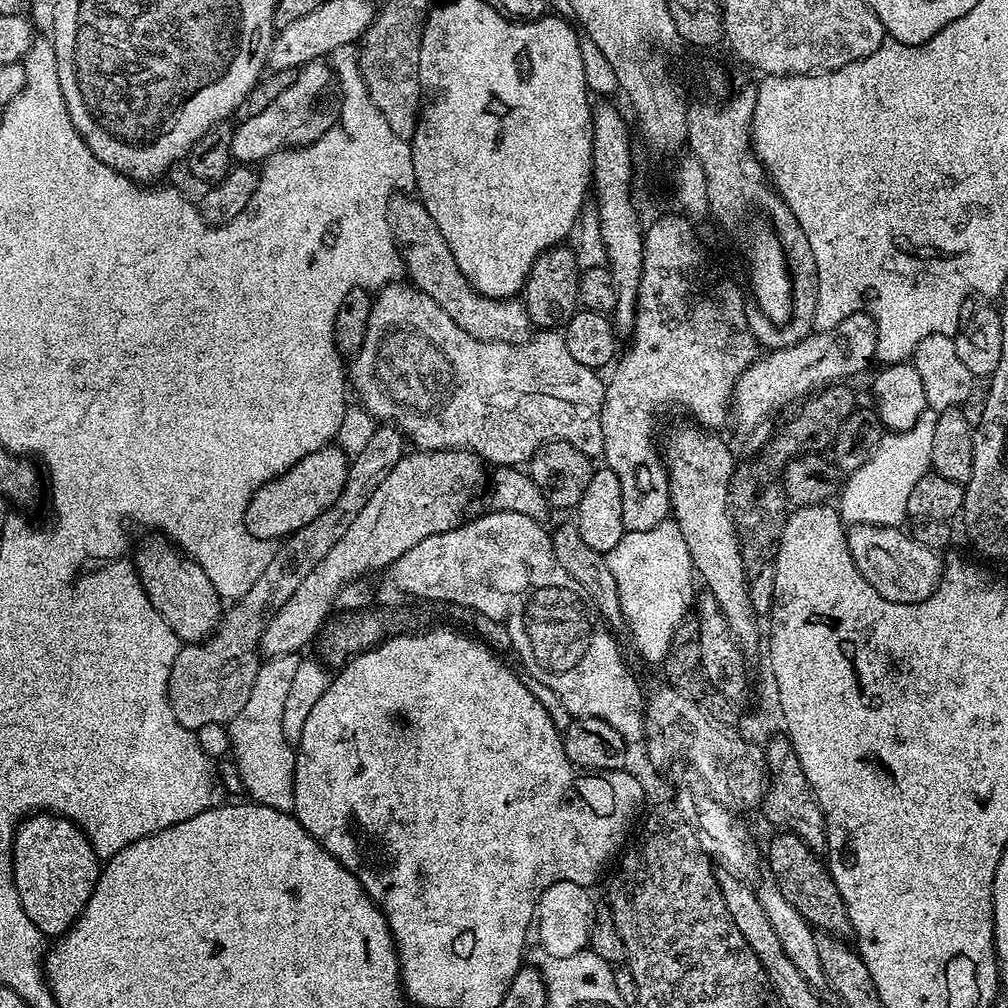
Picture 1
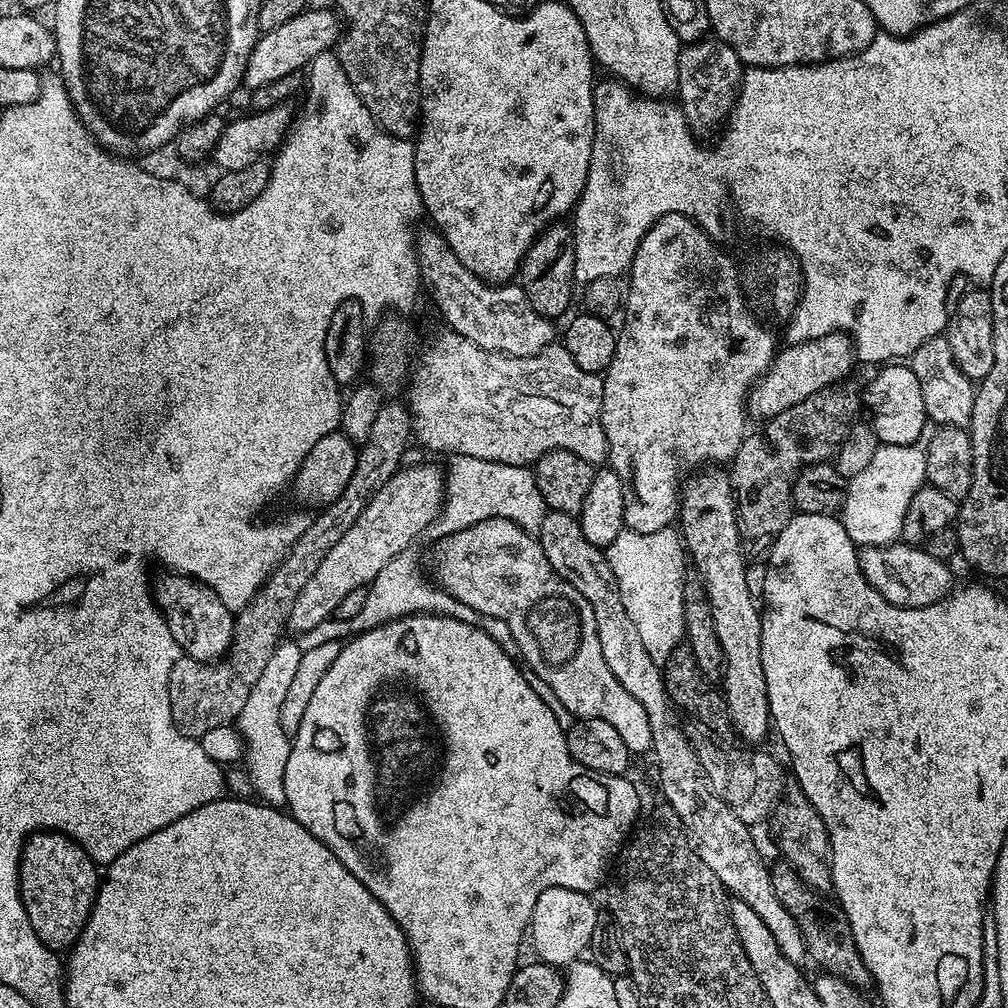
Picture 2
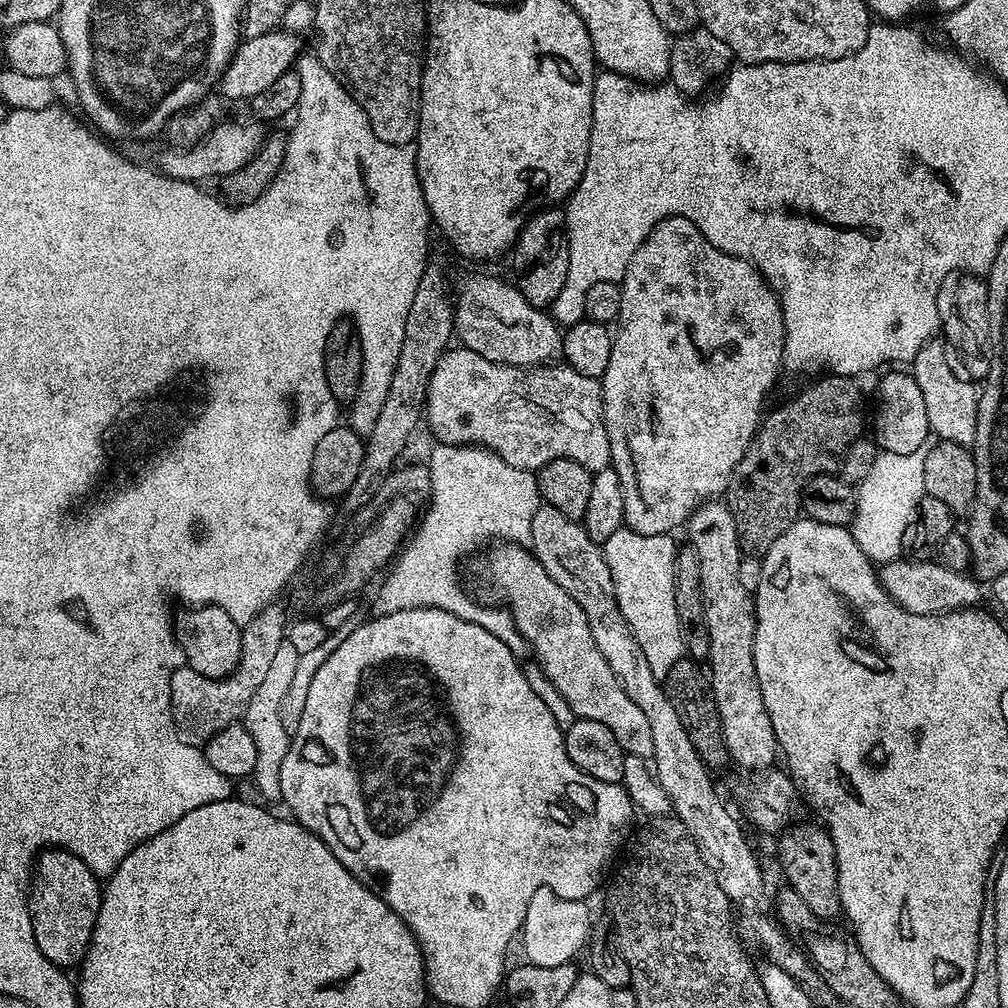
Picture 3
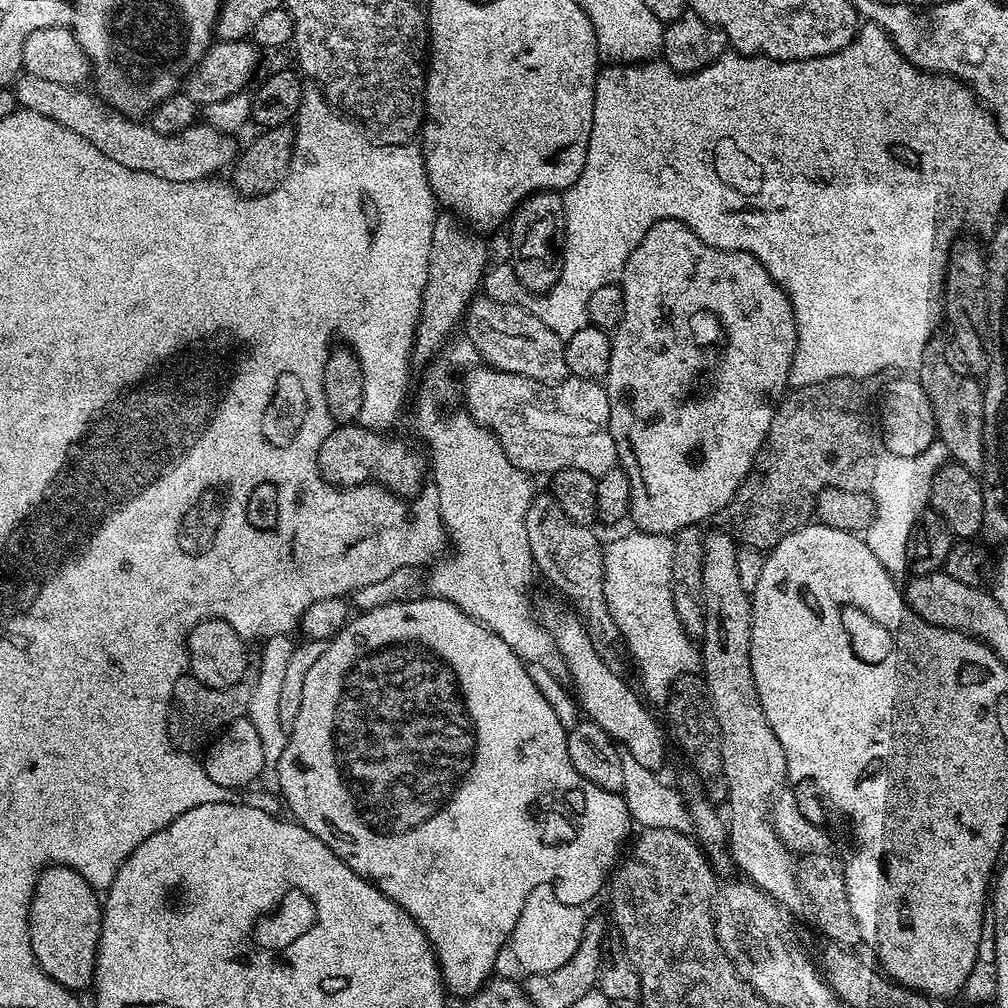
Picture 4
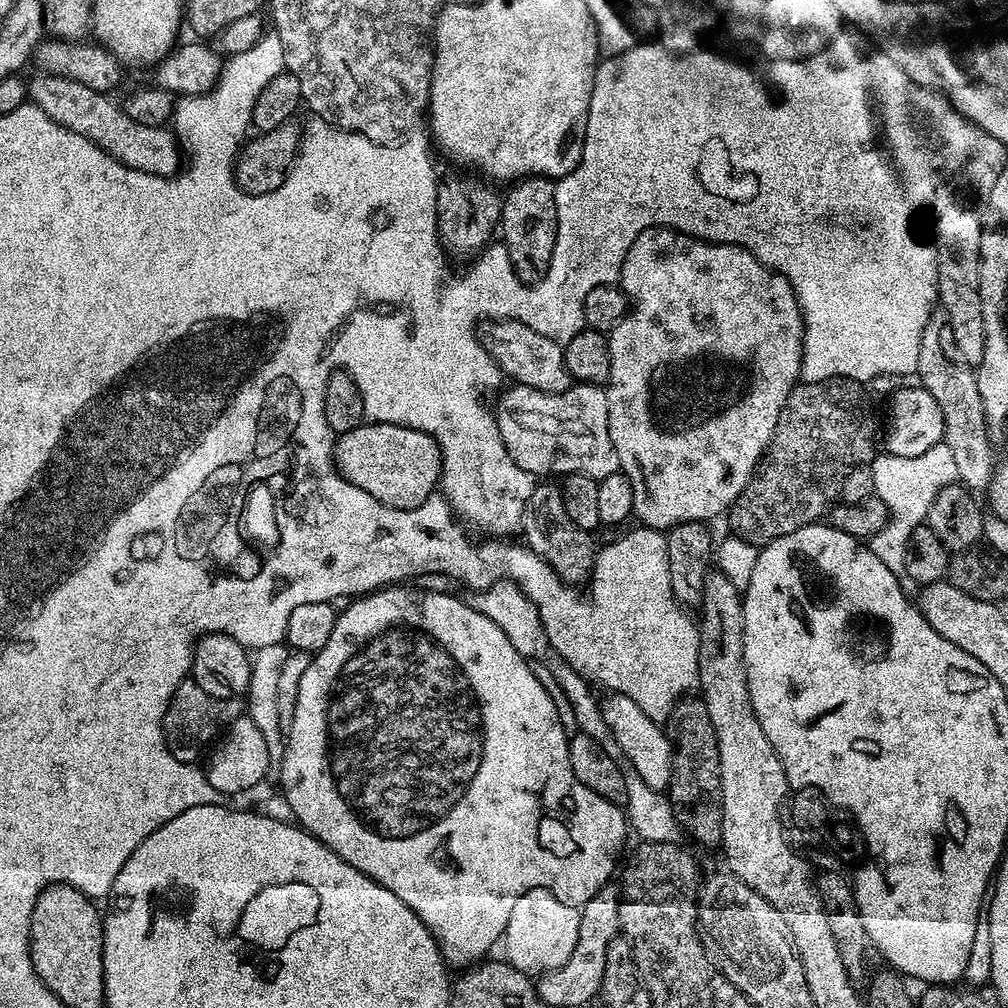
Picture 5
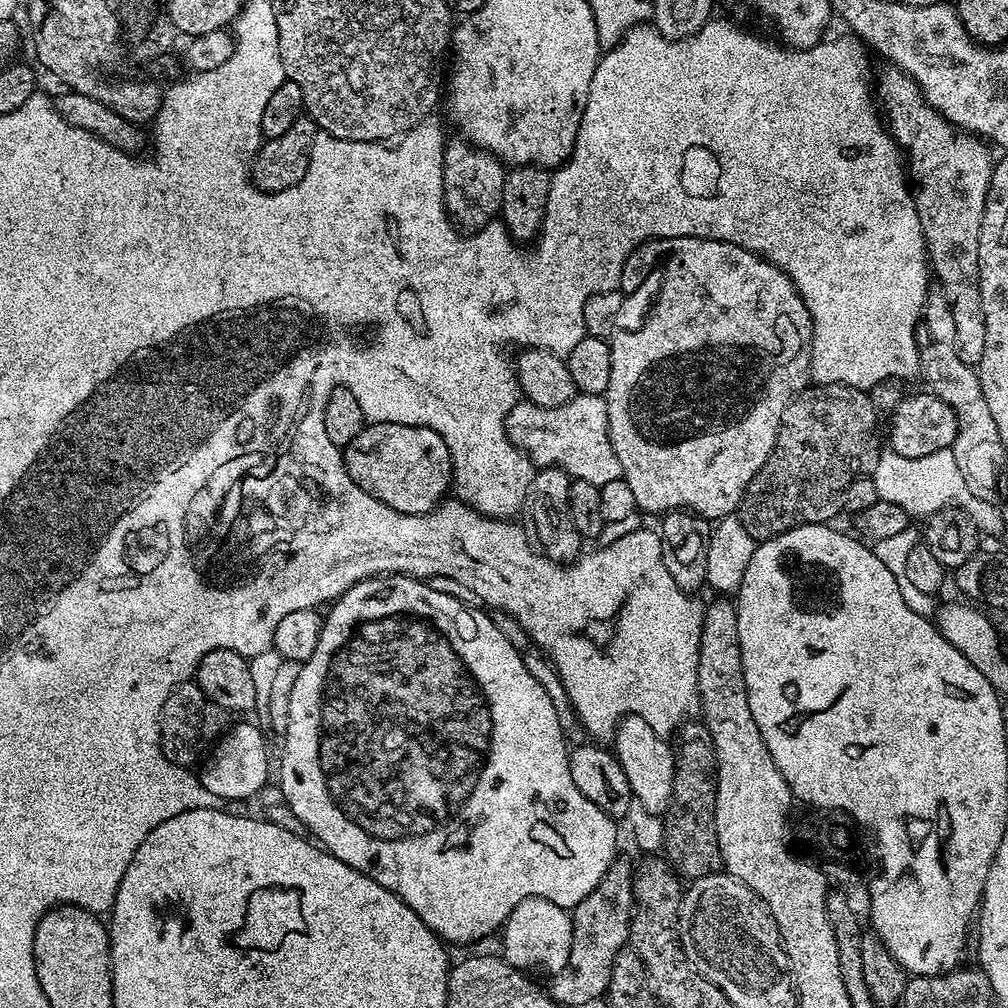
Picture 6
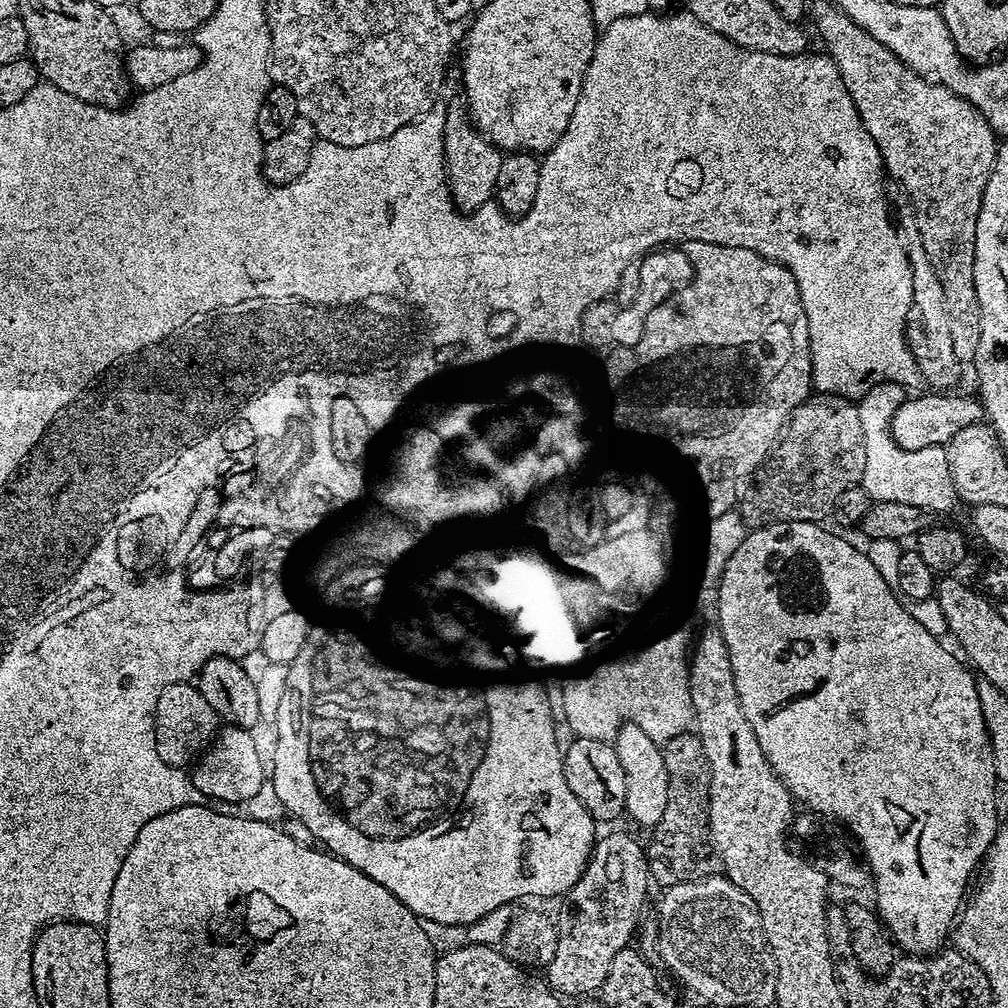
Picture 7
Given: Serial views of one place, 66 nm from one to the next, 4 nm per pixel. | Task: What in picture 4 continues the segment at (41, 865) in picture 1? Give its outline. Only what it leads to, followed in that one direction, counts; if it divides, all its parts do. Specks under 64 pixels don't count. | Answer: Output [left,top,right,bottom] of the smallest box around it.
[28,864,102,994]

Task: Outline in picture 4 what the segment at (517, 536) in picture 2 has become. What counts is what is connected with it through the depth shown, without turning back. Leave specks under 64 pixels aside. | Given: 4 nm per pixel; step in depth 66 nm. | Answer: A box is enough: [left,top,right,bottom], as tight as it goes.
[538,604,664,770]

